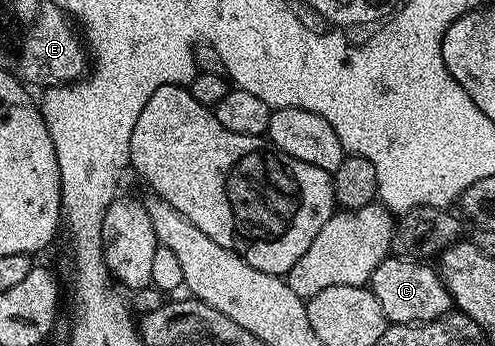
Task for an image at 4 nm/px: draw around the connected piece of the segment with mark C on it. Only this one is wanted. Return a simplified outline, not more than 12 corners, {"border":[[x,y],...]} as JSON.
{"border":[[387,257],[368,286],[391,324],[452,310],[426,261]]}

